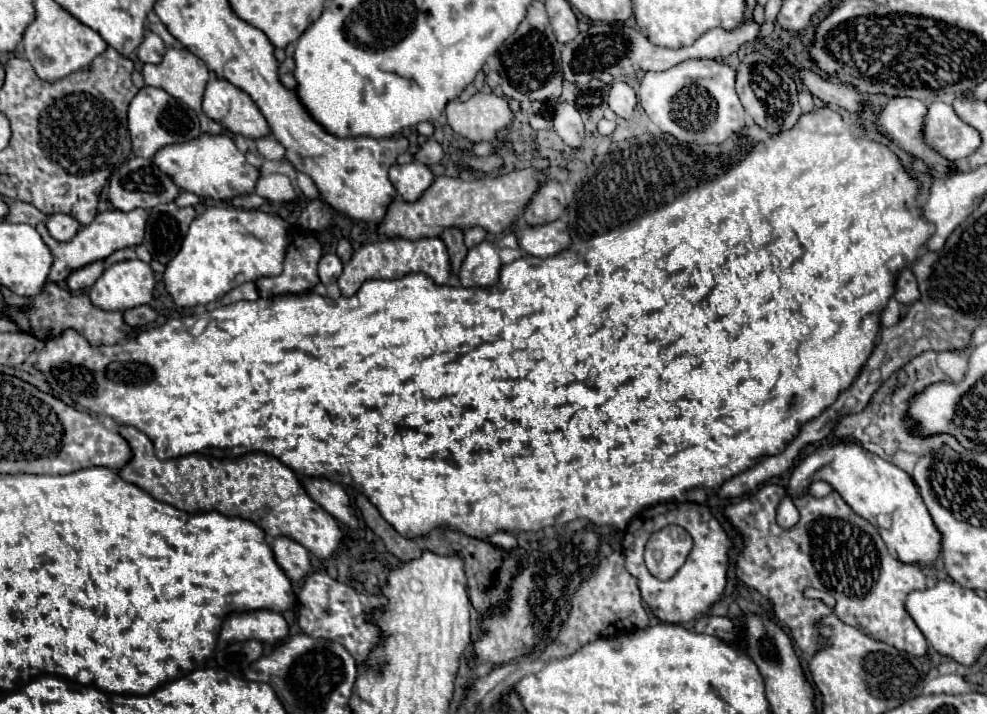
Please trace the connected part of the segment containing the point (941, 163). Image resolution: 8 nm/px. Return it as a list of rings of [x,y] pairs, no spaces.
[[[892,96],[892,98],[888,98],[888,102],[884,104],[884,108],[880,110],[880,114],[878,114],[878,118],[876,118],[876,126],[878,126],[878,130],[886,136],[886,138],[890,138],[898,148],[902,148],[904,152],[908,152],[908,154],[912,154],[912,156],[916,156],[916,158],[922,158],[928,166],[930,166],[930,170],[932,170],[932,176],[948,176],[948,174],[952,174],[952,170],[948,170],[948,168],[954,168],[954,164],[950,162],[950,160],[946,160],[946,158],[942,158],[940,154],[934,154],[934,150],[930,150],[930,146],[926,146],[924,142],[922,142],[922,134],[920,134],[920,130],[922,130],[922,122],[924,122],[924,116],[926,116],[926,104],[924,102],[920,102],[920,100],[916,100],[916,98],[900,98],[900,96]]]

